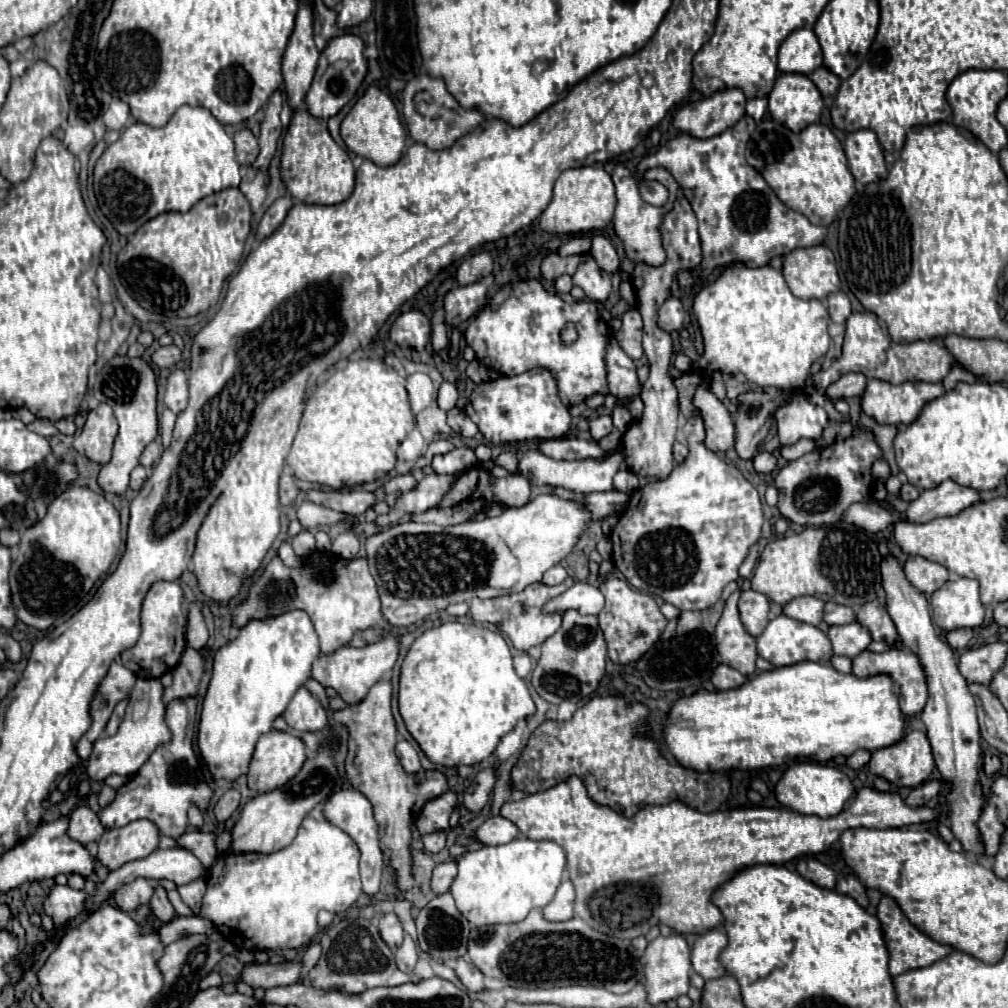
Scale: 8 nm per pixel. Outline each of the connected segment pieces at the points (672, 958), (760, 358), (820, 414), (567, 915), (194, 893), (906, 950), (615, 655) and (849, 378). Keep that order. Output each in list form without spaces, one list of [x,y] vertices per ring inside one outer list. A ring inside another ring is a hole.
[[[672,933],[668,937],[658,937],[648,943],[646,951],[642,953],[642,967],[644,967],[644,989],[648,995],[650,1005],[666,1003],[670,999],[678,999],[680,995],[686,995],[690,989],[690,947],[684,941],[682,935]]]
[[[744,265],[728,267],[724,273],[708,287],[704,287],[694,299],[694,315],[698,319],[704,337],[704,355],[696,363],[700,369],[722,371],[730,375],[742,373],[748,381],[758,387],[778,387],[778,389],[804,389],[810,367],[816,359],[826,355],[830,347],[828,337],[828,311],[820,299],[798,299],[788,289],[780,271],[770,265],[748,269]]]
[[[790,393],[788,401],[782,403],[776,411],[774,411],[774,419],[776,419],[776,427],[778,427],[778,437],[782,445],[794,445],[800,439],[818,439],[820,433],[824,431],[824,423],[828,421],[828,415],[824,419],[824,411],[818,409],[816,405],[812,405],[808,399],[804,399],[804,393]]]
[[[564,879],[562,885],[558,887],[554,899],[542,909],[542,915],[546,917],[546,921],[568,921],[574,915],[574,885]]]
[[[198,877],[198,881],[190,881],[190,883],[178,887],[182,901],[192,909],[194,915],[200,913],[200,903],[202,903],[204,891],[206,891],[206,879],[204,877]]]
[[[882,897],[880,903],[878,903],[878,913],[876,913],[878,921],[880,921],[880,927],[882,927],[882,933],[884,933],[884,941],[886,941],[886,947],[888,947],[888,953],[890,953],[890,961],[888,961],[888,971],[892,977],[908,971],[908,969],[918,969],[918,967],[928,967],[932,965],[934,961],[940,961],[944,959],[952,947],[948,945],[940,945],[936,941],[932,941],[928,935],[924,935],[922,931],[918,931],[910,921],[908,917],[902,913],[902,909],[890,899],[890,897]]]
[[[608,577],[604,583],[600,583],[600,591],[606,597],[606,605],[600,611],[598,619],[608,643],[608,657],[616,665],[634,665],[660,639],[668,619],[662,615],[652,595],[630,587],[622,579]]]
[[[846,373],[826,389],[826,395],[832,401],[836,401],[840,397],[844,397],[844,399],[860,397],[864,393],[864,389],[866,389],[866,381],[868,379],[862,373]]]

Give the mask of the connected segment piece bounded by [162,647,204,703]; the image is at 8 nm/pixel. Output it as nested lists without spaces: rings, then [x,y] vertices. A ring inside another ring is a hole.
[[[186,647],[178,665],[172,669],[174,681],[170,687],[164,687],[162,701],[170,703],[172,699],[178,699],[178,697],[196,695],[202,671],[204,671],[204,659],[200,657],[200,653],[196,649]]]

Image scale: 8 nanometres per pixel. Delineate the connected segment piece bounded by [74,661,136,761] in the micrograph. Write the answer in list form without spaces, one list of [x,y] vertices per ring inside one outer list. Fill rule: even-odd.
[[[116,661],[110,663],[110,669],[108,669],[106,677],[100,681],[100,685],[92,697],[92,703],[90,703],[92,725],[80,737],[78,745],[74,747],[80,761],[86,761],[90,757],[92,743],[104,733],[104,727],[106,727],[116,703],[130,695],[134,683],[136,683],[136,675],[130,669],[126,669],[122,663],[116,663]]]

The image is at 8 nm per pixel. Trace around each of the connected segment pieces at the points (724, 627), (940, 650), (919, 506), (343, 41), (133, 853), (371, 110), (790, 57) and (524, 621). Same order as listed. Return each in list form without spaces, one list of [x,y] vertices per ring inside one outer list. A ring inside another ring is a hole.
[[[740,591],[732,593],[726,601],[724,613],[716,625],[716,649],[722,663],[750,677],[756,671],[756,639],[744,629],[738,613]]]
[[[888,557],[882,561],[882,587],[886,591],[886,605],[888,613],[898,629],[898,635],[904,643],[904,647],[914,649],[918,657],[922,657],[922,669],[926,669],[926,685],[928,685],[928,703],[920,715],[922,723],[926,725],[926,733],[932,745],[934,761],[936,767],[942,775],[944,781],[950,781],[952,789],[946,793],[946,801],[950,803],[950,829],[954,837],[962,843],[964,853],[974,855],[980,859],[984,855],[984,843],[978,833],[976,821],[982,811],[982,785],[980,785],[980,731],[978,731],[978,721],[976,721],[976,705],[974,697],[968,691],[966,679],[960,675],[954,651],[950,649],[948,643],[936,637],[930,611],[928,611],[928,601],[926,597],[914,589],[904,571],[902,565],[898,563],[896,557]]]
[[[944,481],[934,489],[922,491],[916,501],[910,503],[906,515],[910,523],[928,523],[936,517],[952,517],[962,509],[980,501],[976,489],[958,485],[954,481]]]
[[[356,35],[334,37],[320,55],[314,81],[304,99],[310,115],[318,119],[330,119],[332,115],[336,115],[356,95],[366,71],[368,71],[368,65],[364,57],[364,43],[360,41],[360,37]]]
[[[132,821],[120,829],[108,829],[98,841],[98,861],[114,871],[128,861],[144,859],[158,847],[158,829],[152,821]]]
[[[368,87],[364,95],[354,103],[354,107],[350,109],[350,113],[344,117],[340,125],[340,135],[352,153],[370,159],[372,163],[382,167],[394,165],[400,159],[406,141],[406,131],[400,123],[392,99],[386,93],[382,93],[378,87]]]
[[[812,29],[792,31],[778,49],[778,69],[784,73],[806,73],[822,65],[822,49]]]
[[[568,577],[566,581],[562,581],[560,585],[554,585],[554,587],[548,587],[544,583],[534,583],[534,585],[528,585],[522,593],[508,593],[506,597],[494,597],[494,599],[472,599],[470,601],[470,615],[476,623],[488,621],[488,623],[496,625],[500,631],[504,631],[510,637],[512,645],[518,651],[528,651],[534,645],[542,645],[550,635],[554,635],[560,629],[562,615],[560,613],[542,615],[542,605],[548,599],[566,591],[570,585],[572,585],[572,579]]]

